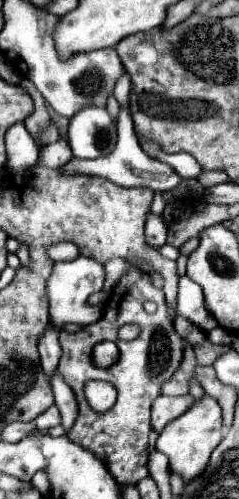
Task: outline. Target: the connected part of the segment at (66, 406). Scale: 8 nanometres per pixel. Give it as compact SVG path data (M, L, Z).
M58 375L52 377L52 391L54 391L56 405L60 409L60 415L62 415L62 427L68 433L78 417L78 405L76 405L74 393L70 391L70 387L66 387L66 383L62 383L62 379Z

